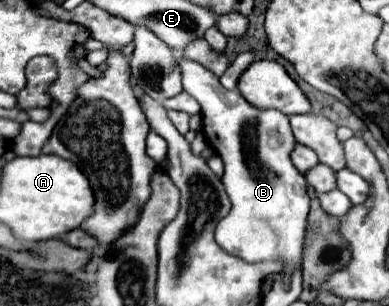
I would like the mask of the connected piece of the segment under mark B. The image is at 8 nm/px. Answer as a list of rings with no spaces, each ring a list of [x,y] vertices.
[[[178,59],[178,65],[182,69],[184,91],[202,107],[202,131],[208,145],[224,161],[222,183],[232,201],[232,209],[216,225],[216,243],[248,263],[280,259],[284,289],[288,289],[290,275],[302,269],[306,217],[310,211],[306,179],[290,159],[296,145],[290,121],[276,109],[256,109],[238,91],[222,89],[218,77],[206,67],[190,59]]]

